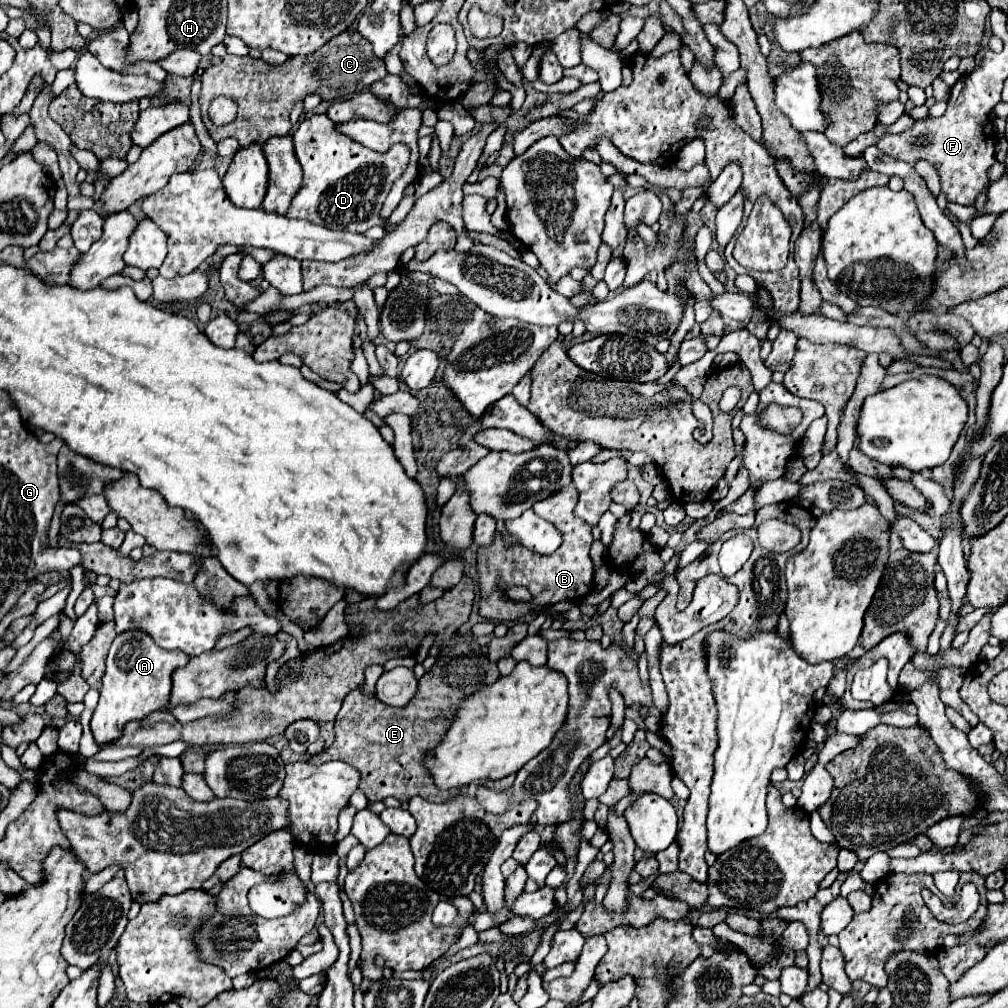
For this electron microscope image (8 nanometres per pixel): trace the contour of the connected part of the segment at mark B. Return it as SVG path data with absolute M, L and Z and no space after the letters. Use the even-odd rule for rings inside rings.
M569 485L569 487L563 487L563 489L555 491L553 495L549 495L547 499L533 505L533 511L539 517L543 517L545 521L553 523L563 535L563 543L553 555L549 555L549 557L535 555L521 544L505 547L499 533L497 533L495 543L491 547L479 549L479 553L477 553L477 573L479 573L479 591L481 591L479 615L483 619L515 621L515 619L531 613L531 607L535 607L535 605L555 605L561 601L583 599L591 591L591 587L593 587L593 561L589 557L589 549L593 543L593 535L591 535L591 527L573 515L575 495L577 495L575 487ZM497 577L505 579L505 583L509 583L509 585L527 587L529 593L533 595L533 603L503 599L501 597L503 591L499 591L495 585Z

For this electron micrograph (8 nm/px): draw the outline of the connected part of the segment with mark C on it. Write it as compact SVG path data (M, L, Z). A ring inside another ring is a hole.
M353 29L331 39L331 43L325 43L315 55L289 57L283 65L277 65L277 67L265 63L263 59L225 55L221 63L213 63L201 75L201 93L199 93L201 119L207 133L211 135L215 143L227 137L233 137L241 143L241 147L247 147L253 143L263 145L271 137L289 133L291 129L289 111L297 101L303 101L307 95L319 93L323 101L343 99L363 89L369 89L371 83L375 83L377 79L383 79L385 75L387 75L387 69L383 59L375 57L367 39L363 39L363 35L359 35ZM217 95L227 95L235 99L239 105L237 119L225 127L213 125L207 115L207 109Z

